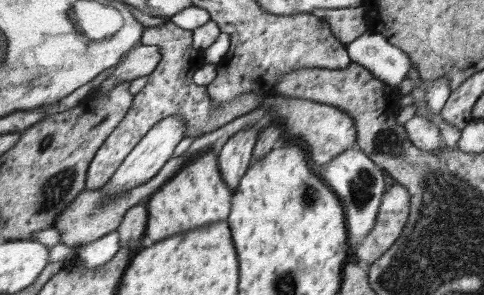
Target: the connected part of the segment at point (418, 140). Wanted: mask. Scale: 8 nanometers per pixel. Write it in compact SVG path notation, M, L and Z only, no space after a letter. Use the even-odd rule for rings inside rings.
M415 115L404 124L404 127L408 138L416 148L422 148L434 154L445 146L438 125L423 115Z

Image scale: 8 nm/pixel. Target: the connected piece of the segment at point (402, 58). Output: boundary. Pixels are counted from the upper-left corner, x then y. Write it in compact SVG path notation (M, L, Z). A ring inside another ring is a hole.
M368 30L354 42L346 44L346 50L352 62L364 66L394 89L399 89L402 80L410 76L411 59L385 36Z

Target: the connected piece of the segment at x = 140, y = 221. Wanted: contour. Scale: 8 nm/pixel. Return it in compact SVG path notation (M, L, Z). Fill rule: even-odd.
M148 198L138 202L123 216L122 222L116 231L120 236L121 248L136 248L140 247L140 239L145 235L145 228L148 218Z

